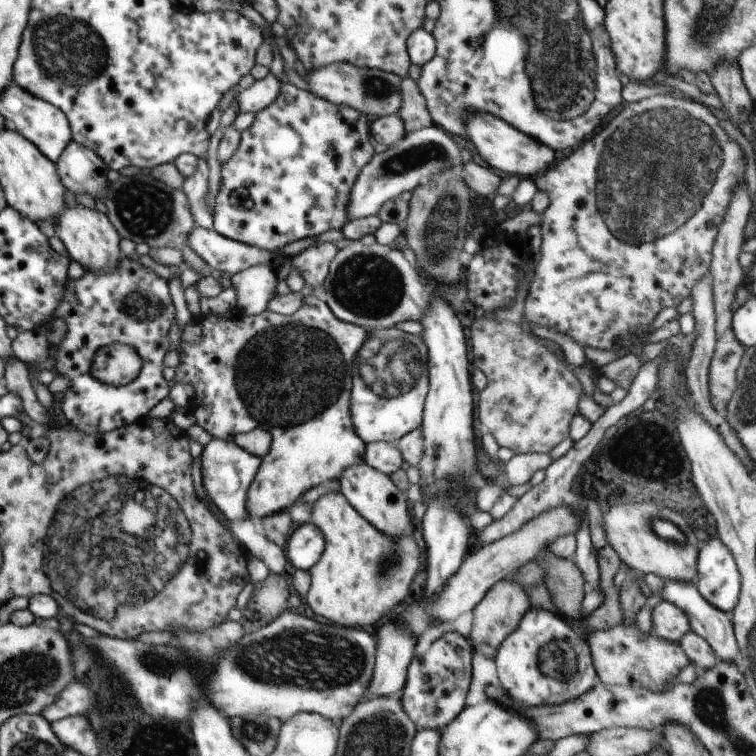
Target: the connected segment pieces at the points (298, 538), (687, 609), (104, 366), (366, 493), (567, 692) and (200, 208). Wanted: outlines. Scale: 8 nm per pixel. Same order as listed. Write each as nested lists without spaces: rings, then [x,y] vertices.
[[[312,522],[298,526],[286,544],[285,554],[290,570],[309,571],[320,560],[324,548],[326,540],[318,526]]]
[[[667,580],[660,594],[662,594],[663,601],[672,602],[680,610],[684,610],[684,614],[687,615],[690,622],[691,630],[710,644],[718,660],[728,662],[728,664],[734,663],[735,657],[740,653],[740,650],[729,614],[712,606],[707,600],[704,600],[704,597],[693,583],[686,584],[686,582],[672,582],[672,580]]]
[[[114,342],[94,352],[90,374],[100,382],[118,387],[136,380],[140,370],[142,358],[138,356],[138,352],[128,344]]]
[[[366,463],[351,466],[342,473],[339,478],[341,493],[350,502],[350,506],[376,530],[396,538],[396,536],[410,536],[413,532],[412,513],[408,510],[407,496],[403,493],[387,474],[374,470]]]
[[[544,608],[528,609],[493,659],[498,673],[496,683],[514,701],[528,707],[563,705],[588,693],[598,681],[587,641],[558,614]]]
[[[198,158],[196,172],[185,179],[183,190],[191,202],[195,224],[204,230],[214,230],[213,213],[208,206],[208,173],[206,159]]]

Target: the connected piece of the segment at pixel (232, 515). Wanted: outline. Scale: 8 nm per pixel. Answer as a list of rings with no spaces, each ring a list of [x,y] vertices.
[[[212,439],[203,447],[201,474],[206,494],[210,496],[212,502],[228,520],[248,519],[248,510],[246,510],[248,488],[256,476],[261,458],[248,454],[235,441]]]

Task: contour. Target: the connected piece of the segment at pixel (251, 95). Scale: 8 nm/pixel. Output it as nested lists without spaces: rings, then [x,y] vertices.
[[[269,72],[266,78],[255,80],[249,88],[239,89],[238,108],[240,112],[260,112],[270,106],[278,94],[280,94],[280,82]]]

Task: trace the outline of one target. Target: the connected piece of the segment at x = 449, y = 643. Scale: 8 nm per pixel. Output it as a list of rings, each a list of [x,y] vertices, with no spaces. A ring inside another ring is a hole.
[[[450,632],[433,642],[428,652],[412,658],[407,672],[408,680],[400,698],[404,712],[418,730],[441,730],[462,712],[472,678],[473,653],[469,638],[458,632]]]

